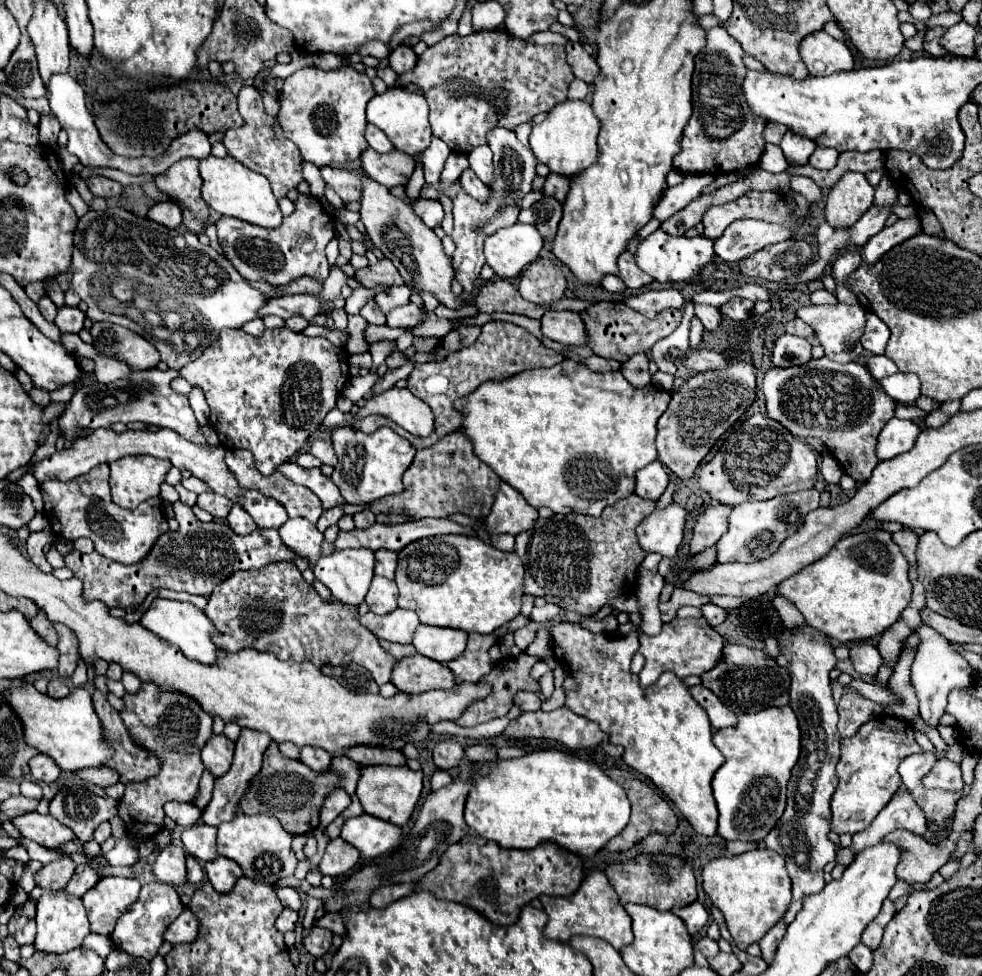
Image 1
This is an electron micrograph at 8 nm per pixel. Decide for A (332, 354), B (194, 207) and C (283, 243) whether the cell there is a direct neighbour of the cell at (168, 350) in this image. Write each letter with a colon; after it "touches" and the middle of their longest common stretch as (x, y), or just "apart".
A: touches (209, 345)
B: touches (189, 230)
C: touches (234, 266)

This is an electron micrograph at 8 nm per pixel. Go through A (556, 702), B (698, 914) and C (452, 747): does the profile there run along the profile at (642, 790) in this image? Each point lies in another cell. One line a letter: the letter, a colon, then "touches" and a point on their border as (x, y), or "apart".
A: apart
B: apart
C: apart

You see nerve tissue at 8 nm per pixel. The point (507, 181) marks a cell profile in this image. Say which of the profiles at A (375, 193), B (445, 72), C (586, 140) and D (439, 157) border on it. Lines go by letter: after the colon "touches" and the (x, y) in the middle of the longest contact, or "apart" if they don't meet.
A: touches (452, 268)
B: touches (500, 127)
C: touches (533, 154)
D: apart

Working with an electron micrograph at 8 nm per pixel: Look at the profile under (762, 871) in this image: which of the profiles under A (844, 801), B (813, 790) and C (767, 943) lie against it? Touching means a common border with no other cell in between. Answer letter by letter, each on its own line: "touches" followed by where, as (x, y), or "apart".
A: apart
B: touches (786, 871)
C: touches (769, 929)

